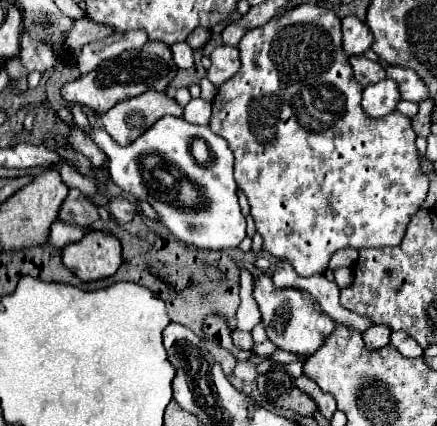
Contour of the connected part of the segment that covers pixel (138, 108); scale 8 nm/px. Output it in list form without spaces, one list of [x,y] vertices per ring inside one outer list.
[[[146,91],[140,97],[132,97],[130,101],[112,107],[108,113],[100,115],[100,121],[118,145],[130,145],[164,115],[180,117],[182,107],[166,93]]]

